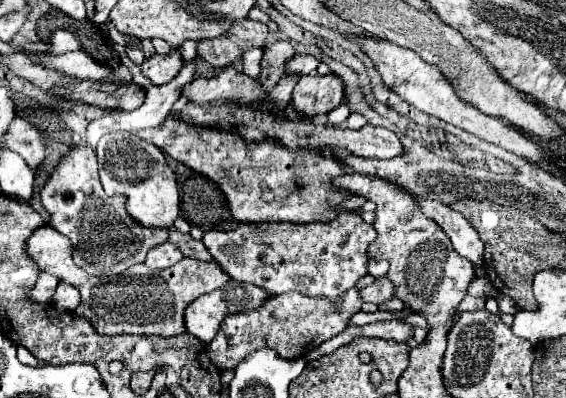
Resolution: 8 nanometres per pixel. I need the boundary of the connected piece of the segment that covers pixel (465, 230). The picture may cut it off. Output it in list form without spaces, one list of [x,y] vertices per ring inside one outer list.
[[[420,200],[418,206],[430,220],[434,220],[448,234],[454,250],[460,256],[466,256],[466,260],[474,264],[482,264],[484,244],[460,212],[454,212],[450,206],[444,206],[436,200]]]

